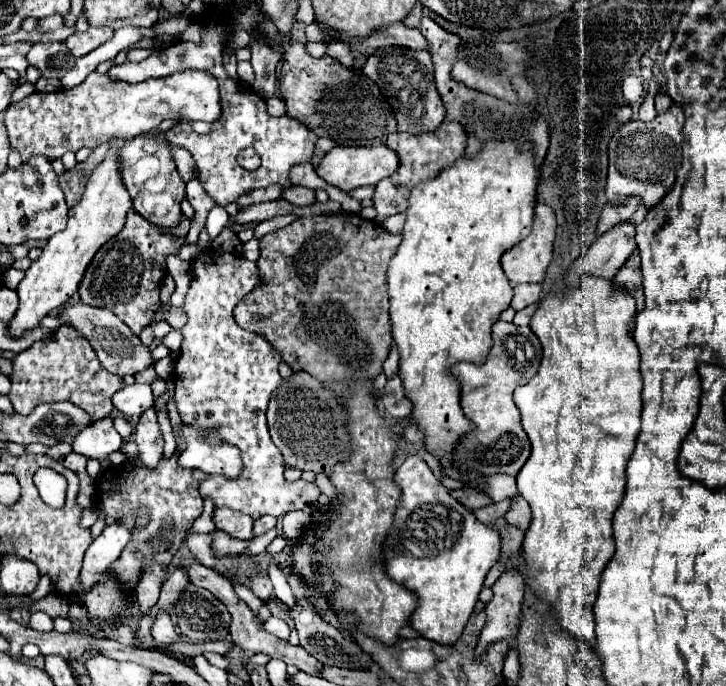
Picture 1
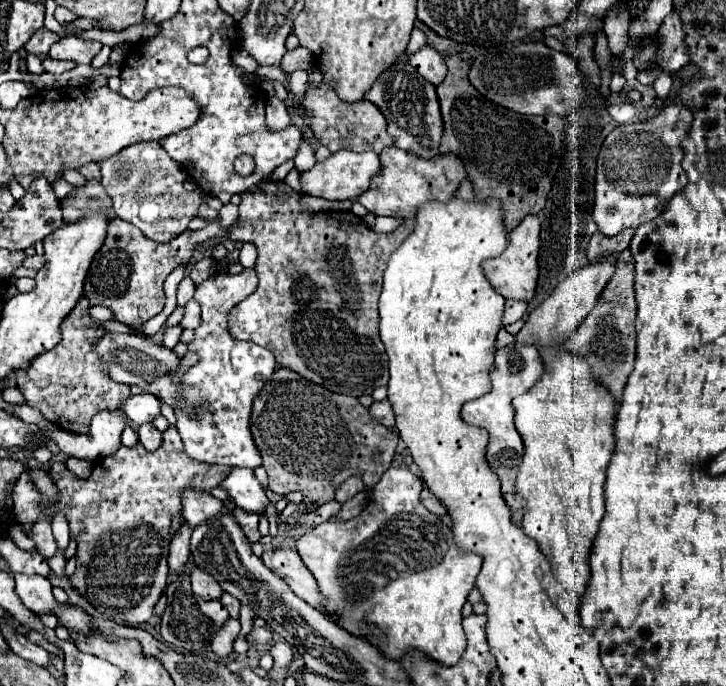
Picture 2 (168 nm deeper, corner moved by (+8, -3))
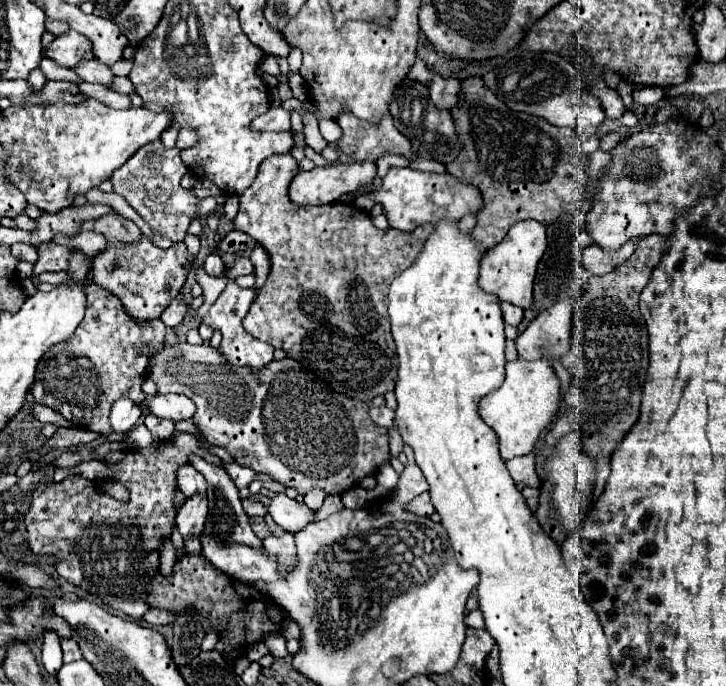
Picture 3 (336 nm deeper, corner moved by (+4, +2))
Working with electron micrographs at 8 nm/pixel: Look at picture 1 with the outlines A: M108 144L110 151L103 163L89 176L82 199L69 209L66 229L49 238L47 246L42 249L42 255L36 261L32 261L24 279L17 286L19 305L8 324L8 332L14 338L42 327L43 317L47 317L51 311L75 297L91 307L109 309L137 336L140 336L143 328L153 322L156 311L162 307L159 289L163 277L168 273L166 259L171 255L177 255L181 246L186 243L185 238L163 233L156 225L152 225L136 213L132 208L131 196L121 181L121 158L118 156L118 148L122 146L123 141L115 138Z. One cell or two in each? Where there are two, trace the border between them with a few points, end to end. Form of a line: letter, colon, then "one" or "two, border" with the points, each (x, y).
A: two, border (131, 207), (125, 215), (125, 222), (120, 230), (93, 255), (78, 284), (77, 296)

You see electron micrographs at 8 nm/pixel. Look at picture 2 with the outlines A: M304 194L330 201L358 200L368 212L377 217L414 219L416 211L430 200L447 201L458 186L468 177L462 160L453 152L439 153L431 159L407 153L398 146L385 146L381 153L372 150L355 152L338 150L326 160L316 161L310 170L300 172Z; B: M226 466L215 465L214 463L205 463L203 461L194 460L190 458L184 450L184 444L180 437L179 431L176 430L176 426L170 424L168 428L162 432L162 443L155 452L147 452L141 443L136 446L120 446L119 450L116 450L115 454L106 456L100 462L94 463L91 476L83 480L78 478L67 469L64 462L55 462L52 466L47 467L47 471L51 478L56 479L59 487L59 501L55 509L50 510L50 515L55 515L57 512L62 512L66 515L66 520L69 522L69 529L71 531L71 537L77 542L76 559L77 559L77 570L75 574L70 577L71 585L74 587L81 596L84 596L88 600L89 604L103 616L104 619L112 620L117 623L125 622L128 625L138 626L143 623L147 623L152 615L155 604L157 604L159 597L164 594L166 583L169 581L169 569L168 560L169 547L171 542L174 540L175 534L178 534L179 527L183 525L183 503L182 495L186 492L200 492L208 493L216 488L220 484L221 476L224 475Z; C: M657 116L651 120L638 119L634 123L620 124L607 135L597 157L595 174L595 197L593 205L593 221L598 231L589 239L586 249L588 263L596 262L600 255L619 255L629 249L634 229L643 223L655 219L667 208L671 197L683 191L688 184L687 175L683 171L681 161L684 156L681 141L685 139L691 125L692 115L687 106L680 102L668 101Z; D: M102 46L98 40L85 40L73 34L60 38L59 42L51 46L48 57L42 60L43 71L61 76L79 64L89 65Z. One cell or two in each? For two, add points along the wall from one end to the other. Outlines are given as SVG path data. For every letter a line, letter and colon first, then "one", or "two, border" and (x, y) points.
A: two, border (378, 154), (382, 168), (357, 199)
B: one
C: two, border (633, 229), (624, 228), (614, 235), (607, 235), (598, 231)
D: two, border (48, 57), (74, 61), (78, 64)

